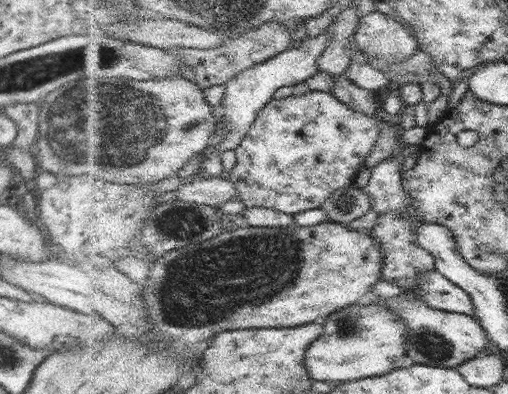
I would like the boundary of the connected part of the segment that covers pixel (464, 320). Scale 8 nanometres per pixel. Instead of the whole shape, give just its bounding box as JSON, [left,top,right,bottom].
[372,293,492,368]

